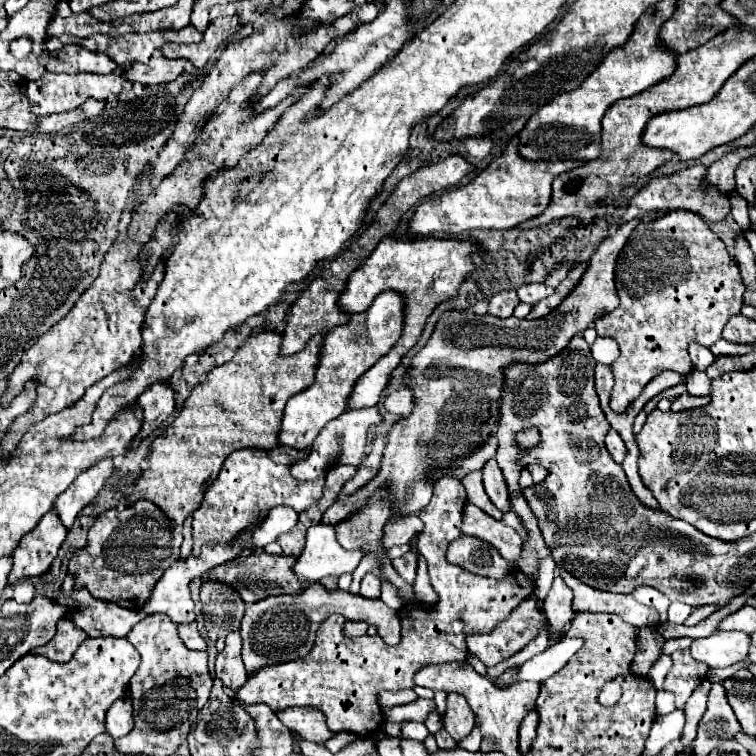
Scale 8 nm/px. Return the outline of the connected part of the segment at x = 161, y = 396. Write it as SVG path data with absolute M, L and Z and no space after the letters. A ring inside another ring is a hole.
M151 386L151 390L147 390L147 394L141 394L137 398L137 406L143 412L143 424L139 434L135 436L133 446L137 446L141 442L141 438L147 438L155 428L159 428L167 416L173 412L175 400L173 400L173 388L169 386Z

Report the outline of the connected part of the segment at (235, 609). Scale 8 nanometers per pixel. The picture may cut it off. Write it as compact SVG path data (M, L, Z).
M205 580L201 586L201 612L205 616L205 628L215 642L218 652L225 646L225 636L239 630L245 612L245 602L229 586L217 580Z

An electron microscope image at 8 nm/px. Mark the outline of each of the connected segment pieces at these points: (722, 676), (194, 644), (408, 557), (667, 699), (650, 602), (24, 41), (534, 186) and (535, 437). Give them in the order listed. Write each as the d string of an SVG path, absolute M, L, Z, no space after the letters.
M737 663L727 668L714 669L711 670L710 673L708 672L707 676L714 682L722 683L727 678L732 677L739 668L743 668L743 666L745 666L744 663Z
M191 622L191 624L187 624L187 626L179 626L179 636L181 636L181 640L183 640L191 650L207 650L207 644L205 644L205 640L201 638L195 622Z
M409 550L405 556L395 558L391 564L393 564L393 568L397 570L397 574L399 574L403 580L407 580L409 584L413 582L413 572L415 572L415 568L417 568L417 554L415 554L415 552Z
M659 690L656 694L656 715L662 716L671 713L676 709L675 697L673 693L665 690Z
M637 586L631 594L633 594L633 598L637 602L641 602L641 604L645 604L649 608L655 608L659 612L659 616L661 616L659 624L667 622L667 610L669 610L669 604L671 604L667 596L663 596L659 590L655 590L651 586Z
M25 36L15 39L10 44L10 51L16 58L25 58L32 49L31 40Z
M513 136L503 154L469 184L445 192L441 198L419 206L419 210L409 220L409 232L417 236L431 236L435 232L461 234L471 230L507 230L543 212L551 200L553 178L571 170L575 162L523 162L523 158L519 158L517 144L519 138Z
M529 426L529 428L523 428L515 434L515 444L521 452L529 452L531 448L539 446L541 442L541 436L539 436L539 430L535 426Z

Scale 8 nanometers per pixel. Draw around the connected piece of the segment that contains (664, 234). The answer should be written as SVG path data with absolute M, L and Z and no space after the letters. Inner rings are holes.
M673 210L657 220L641 222L633 230L631 238L627 240L625 248L617 258L615 282L621 304L617 310L595 322L597 334L615 338L621 350L617 362L611 364L615 376L611 406L615 410L627 408L641 394L645 384L663 370L673 370L687 376L687 372L693 370L692 362L687 360L690 357L687 354L687 344L697 340L708 340L711 347L717 342L721 338L721 330L727 324L727 320L739 314L745 292L737 264L729 256L725 244L711 228L703 224L703 220L697 214L689 210ZM667 292L675 292L675 298L667 298Z

